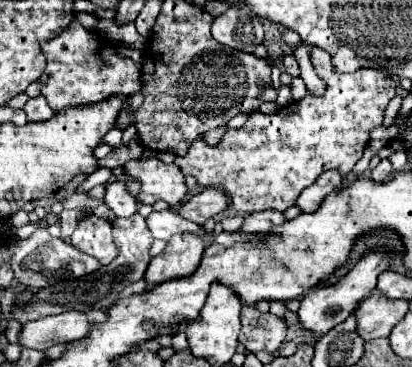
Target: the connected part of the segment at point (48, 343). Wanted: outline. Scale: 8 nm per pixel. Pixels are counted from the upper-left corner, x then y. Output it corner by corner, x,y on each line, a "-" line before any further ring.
107,310
87,312
61,312
57,316
45,316
41,320
21,326
19,344
25,348
47,350
59,342
81,340
89,334
91,326
109,320

